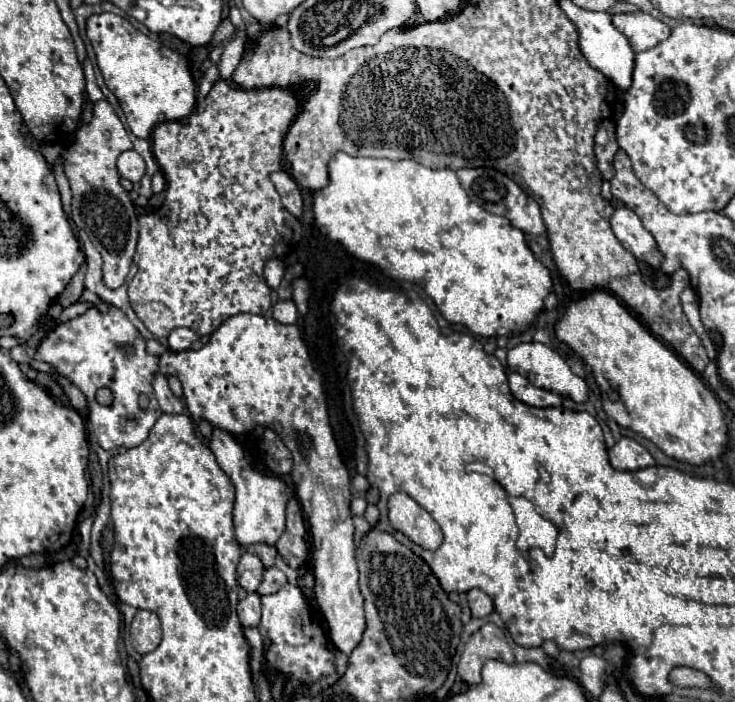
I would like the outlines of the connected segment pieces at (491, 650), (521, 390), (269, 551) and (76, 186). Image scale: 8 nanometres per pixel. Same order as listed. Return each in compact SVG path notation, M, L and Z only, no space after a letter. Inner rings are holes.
M495 624L481 626L465 644L465 650L461 654L461 662L457 666L459 678L467 684L475 686L481 682L481 666L485 660L495 658L513 664L513 652L505 638L505 632Z
M511 372L511 374L509 374L509 386L511 386L513 396L515 396L517 400L529 404L529 406L547 408L547 406L561 406L561 404L563 404L563 396L561 396L561 394L555 394L555 392L549 392L549 390L531 386L531 382L527 382L527 380L525 380L521 374L517 374L517 372Z
M255 544L255 554L261 558L261 562L269 568L277 556L277 550L269 544Z
M99 100L93 108L93 120L87 128L79 128L75 132L75 142L63 152L63 172L73 192L73 222L77 228L87 232L89 240L101 252L103 280L109 288L117 288L125 282L139 234L133 202L119 184L121 176L115 166L119 154L131 148L133 144L115 108L107 100Z

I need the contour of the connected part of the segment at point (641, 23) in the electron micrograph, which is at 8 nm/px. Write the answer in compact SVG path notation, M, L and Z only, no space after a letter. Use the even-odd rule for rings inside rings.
M645 12L615 14L611 20L615 22L615 28L627 36L635 52L649 50L651 46L657 46L659 42L667 40L671 34L671 28L665 22Z

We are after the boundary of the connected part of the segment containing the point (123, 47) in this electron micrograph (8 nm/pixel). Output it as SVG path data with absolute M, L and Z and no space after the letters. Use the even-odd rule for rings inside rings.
M93 14L87 20L87 38L97 54L99 70L107 88L117 96L131 132L149 138L161 122L181 120L195 108L197 86L189 70L189 62L177 50L171 50L149 36L135 30L129 20L117 14Z

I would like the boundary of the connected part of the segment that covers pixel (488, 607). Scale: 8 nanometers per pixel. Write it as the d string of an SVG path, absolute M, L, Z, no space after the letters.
M471 590L467 594L467 604L471 608L473 618L485 618L485 616L489 616L495 610L493 600L483 590Z

